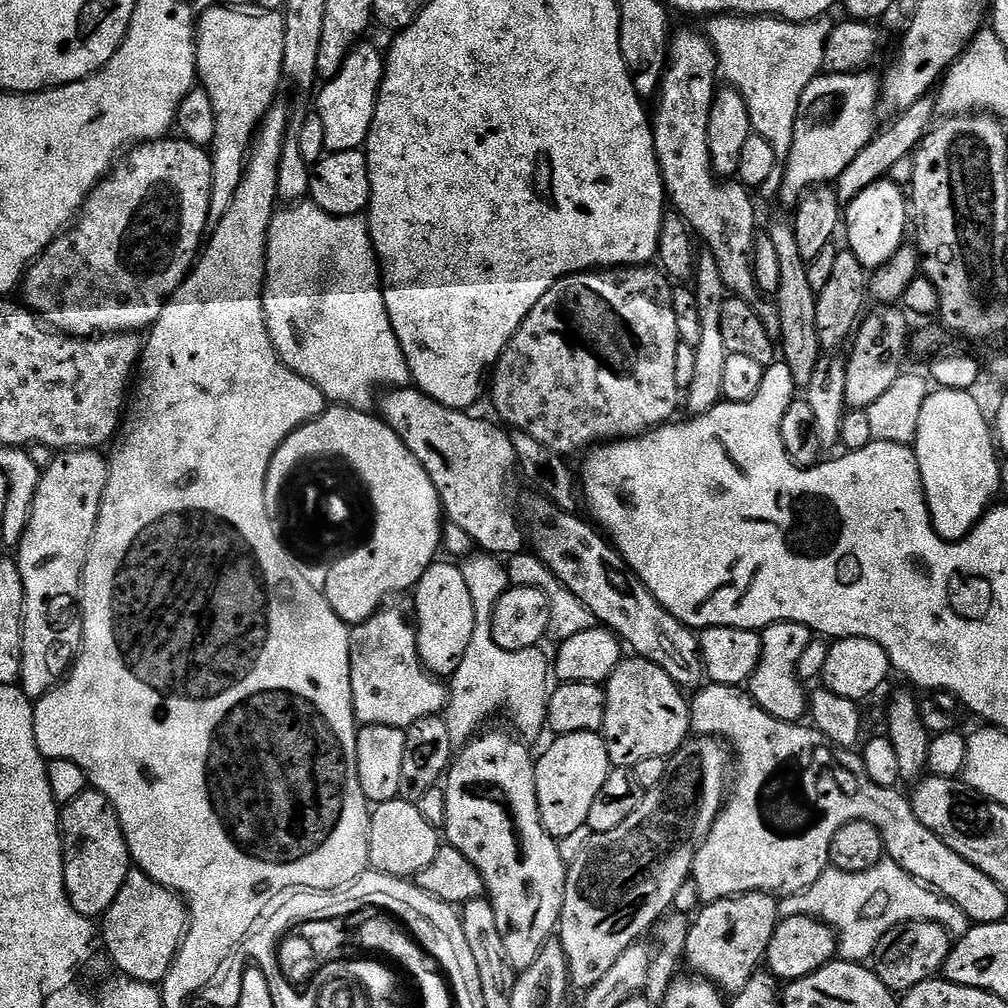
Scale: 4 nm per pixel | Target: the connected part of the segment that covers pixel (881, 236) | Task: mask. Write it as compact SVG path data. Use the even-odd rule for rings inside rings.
M891 178L874 182L874 186L866 186L858 198L847 201L842 224L846 232L848 228L847 251L852 252L864 268L881 268L890 262L890 258L894 258L898 249L905 247L904 235L908 232L908 224L910 232L910 204L905 189Z

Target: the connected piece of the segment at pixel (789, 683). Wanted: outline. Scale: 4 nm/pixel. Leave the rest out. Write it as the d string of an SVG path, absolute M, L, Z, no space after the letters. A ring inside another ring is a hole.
M789 620L781 624L770 625L766 632L767 634L760 637L760 641L762 642L762 657L768 658L772 655L774 663L788 668L788 677L781 684L763 684L760 679L763 678L764 671L768 668L768 660L762 658L754 670L752 679L746 685L747 691L750 693L752 699L755 700L756 705L762 710L766 710L766 714L770 714L774 719L789 722L803 721L808 712L808 696L806 695L805 685L798 678L796 671L798 670L798 658L802 658L802 650L806 650L806 646L814 639L814 633L812 629L801 624L795 624Z

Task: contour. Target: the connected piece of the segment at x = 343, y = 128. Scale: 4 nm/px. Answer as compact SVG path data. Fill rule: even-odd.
M361 42L352 49L346 58L342 70L333 80L327 81L319 89L320 109L318 115L322 120L325 135L325 153L345 152L346 150L360 150L367 145L368 135L374 122L374 114L380 97L380 87L384 81L384 62L386 59L383 51L379 52L369 42Z

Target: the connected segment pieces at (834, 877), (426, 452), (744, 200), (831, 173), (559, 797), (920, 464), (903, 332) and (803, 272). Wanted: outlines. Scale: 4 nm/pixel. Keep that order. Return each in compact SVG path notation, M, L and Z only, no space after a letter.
M887 858L861 872L847 872L829 866L818 882L797 896L783 897L779 906L784 916L815 916L829 924L838 937L839 955L853 962L867 961L883 936L905 924L940 924L956 938L963 936L970 927L967 919L958 918L951 902L938 898L927 884L915 880Z
M415 386L406 388L393 388L385 391L378 400L378 412L384 423L390 425L394 430L394 434L398 440L404 443L406 450L410 450L410 454L414 454L414 458L418 458L418 462L422 462L422 466L426 470L426 474L430 474L430 482L434 482L434 490L438 490L438 498L442 505L443 515L446 517L447 523L459 526L461 530L466 530L466 534L470 534L473 545L477 549L483 550L485 553L491 554L497 558L509 558L523 553L526 548L526 532L520 529L520 524L516 521L516 476L518 480L518 465L516 462L516 451L512 445L512 437L499 423L491 424L488 420L479 420L476 416L468 416L467 411L458 408L447 408L438 402L434 402L425 392L421 392Z
M677 31L673 35L668 50L668 63L664 69L664 81L660 83L658 99L655 101L656 112L654 108L654 115L651 117L654 146L658 154L660 173L664 179L664 191L670 197L671 207L679 212L699 239L700 236L704 239L703 247L714 254L725 289L733 297L752 302L755 301L755 296L758 296L754 263L758 229L756 229L756 208L752 205L753 193L739 182L725 182L716 175L710 162L708 127L712 99L716 97L718 91L716 72L718 73L716 51L712 49L711 40L703 31Z
M865 70L850 74L821 74L810 82L810 86L806 86L802 102L798 106L793 145L782 168L784 180L779 195L789 206L795 205L813 186L828 186L835 182L842 174L842 170L846 170L846 166L850 166L850 162L858 158L858 154L876 135L876 107L882 104L882 84L870 73L871 71Z
M600 732L566 734L551 742L535 761L538 810L545 830L557 841L564 842L567 836L587 825L590 806L598 798L598 790L602 790L602 782L606 782L612 764Z
M945 388L931 391L922 404L912 445L931 527L948 543L964 539L1000 492L1001 463L992 426L974 397L972 392Z
M880 306L875 310L877 312L869 311L859 321L850 344L852 353L846 356L846 402L852 410L866 410L878 402L878 398L898 382L905 371L904 359L910 356L909 317L896 306Z
M786 219L776 220L766 235L774 242L774 250L778 253L779 280L781 286L774 293L776 309L780 311L780 334L778 344L782 349L782 363L790 366L790 374L794 374L797 389L807 389L810 378L814 378L814 370L822 359L822 349L818 338L818 310L816 298L818 293L810 286L808 277L809 261L798 254L798 238L794 238L794 230Z

